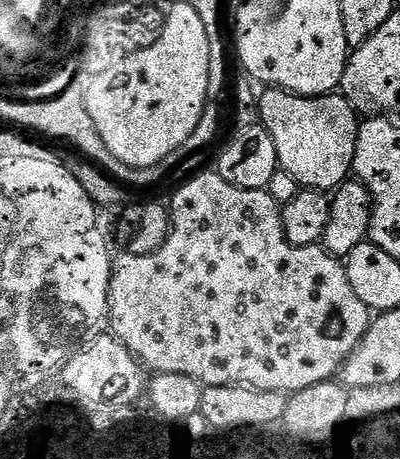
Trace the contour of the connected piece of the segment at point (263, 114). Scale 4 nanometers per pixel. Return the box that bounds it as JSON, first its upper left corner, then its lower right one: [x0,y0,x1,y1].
[256,87,359,193]

